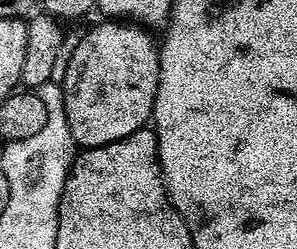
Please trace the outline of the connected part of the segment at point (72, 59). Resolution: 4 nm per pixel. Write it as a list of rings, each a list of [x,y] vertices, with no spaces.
[[[103,21],[70,51],[62,68],[64,109],[71,125],[72,137],[80,148],[100,147],[129,137],[129,133],[148,126],[155,110],[159,84],[159,47],[151,40],[152,32],[130,21]]]

